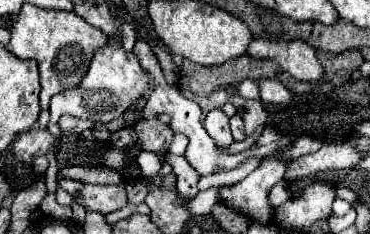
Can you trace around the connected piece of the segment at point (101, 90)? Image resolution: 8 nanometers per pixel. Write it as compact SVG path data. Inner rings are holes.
M105 45L95 51L89 71L85 73L85 77L81 79L77 87L51 97L49 129L55 129L55 123L59 121L61 115L73 115L77 119L91 119L93 123L109 123L121 117L127 111L127 107L145 93L147 85L149 85L149 75L141 69L133 53L127 53L119 45L117 47Z

